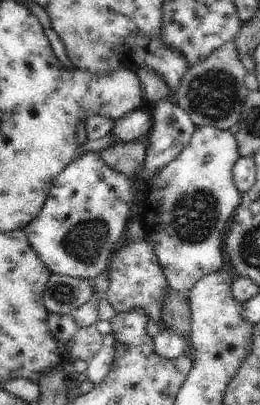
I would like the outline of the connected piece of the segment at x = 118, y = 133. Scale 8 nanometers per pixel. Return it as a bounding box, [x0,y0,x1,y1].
[111,106,152,143]

